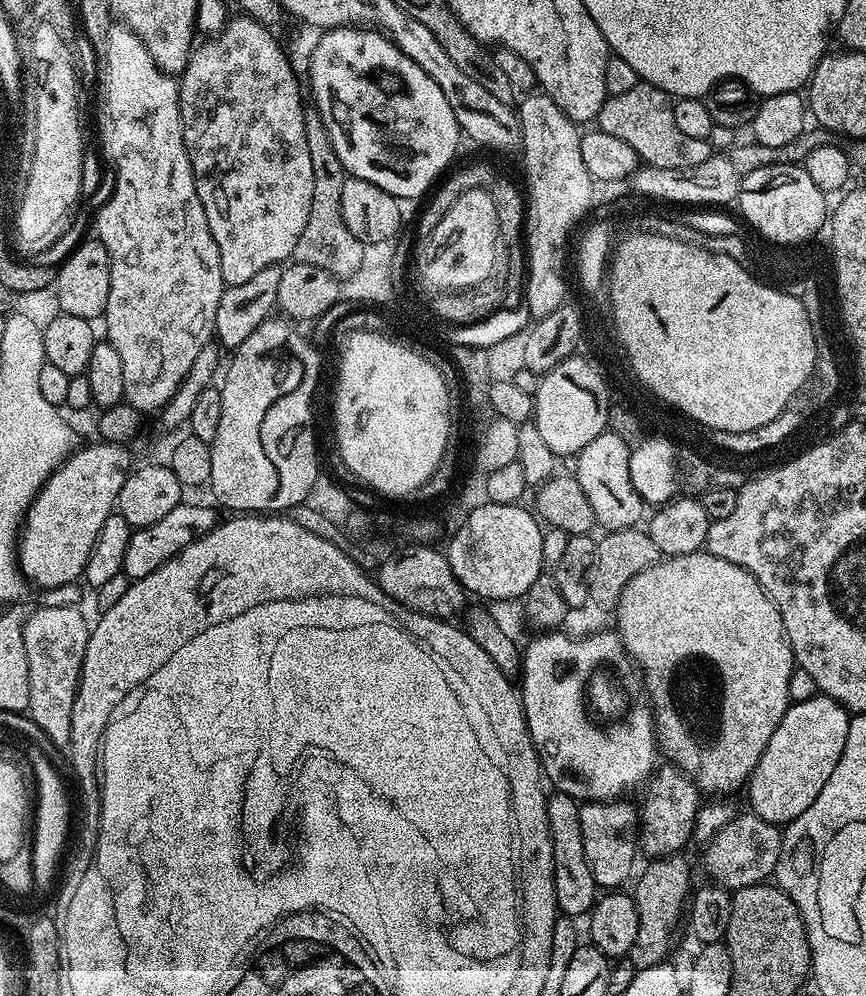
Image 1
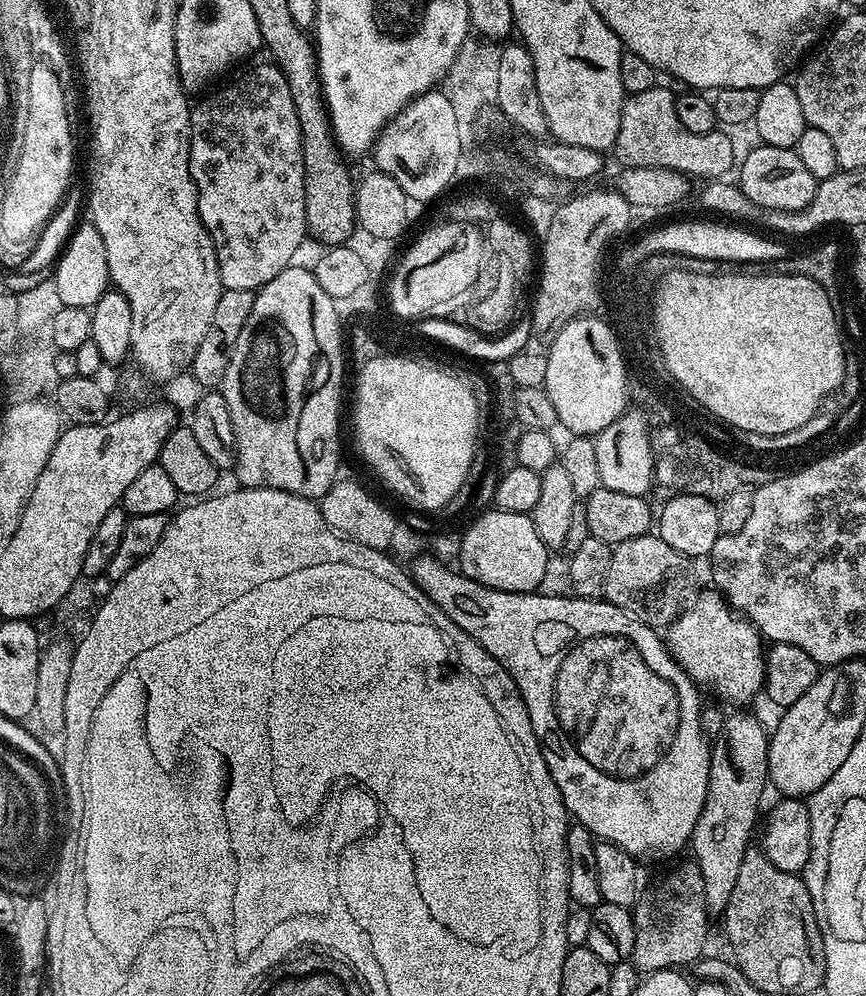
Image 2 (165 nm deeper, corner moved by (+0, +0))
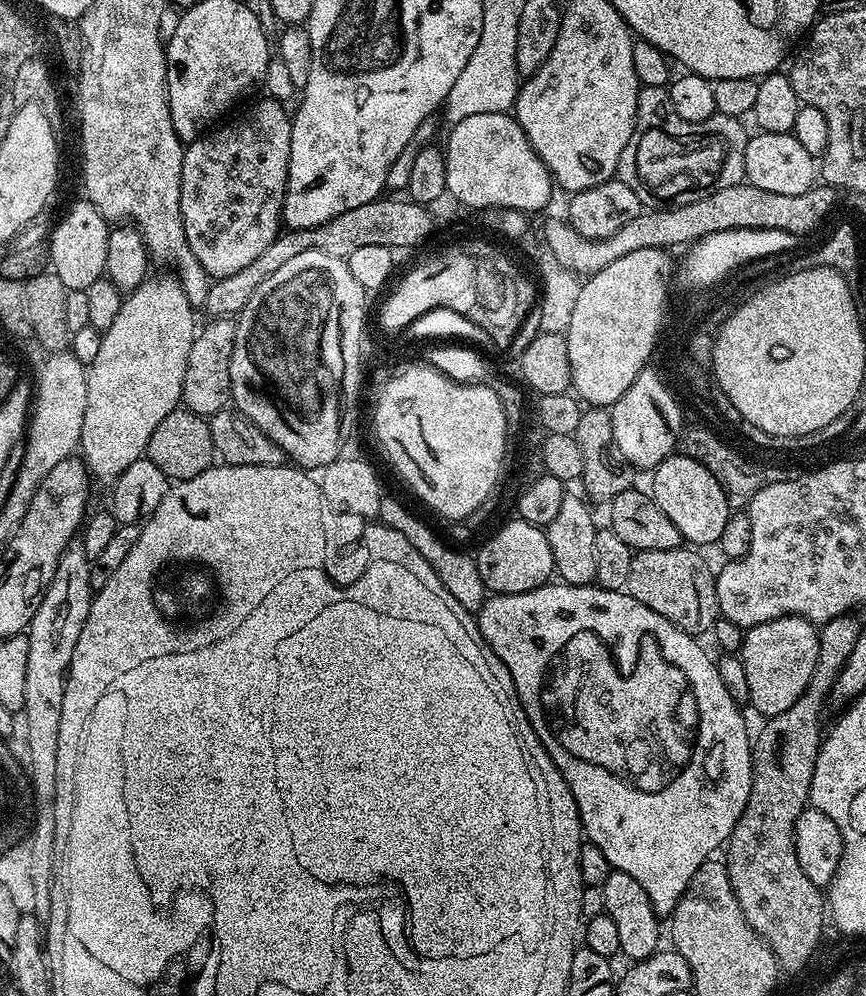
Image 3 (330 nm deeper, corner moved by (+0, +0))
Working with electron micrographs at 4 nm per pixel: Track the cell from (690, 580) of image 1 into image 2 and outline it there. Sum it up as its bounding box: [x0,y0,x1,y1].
[666,591,766,706]

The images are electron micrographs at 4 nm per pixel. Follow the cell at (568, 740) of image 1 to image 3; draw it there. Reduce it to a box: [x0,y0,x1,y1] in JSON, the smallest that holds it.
[474,582,752,917]

